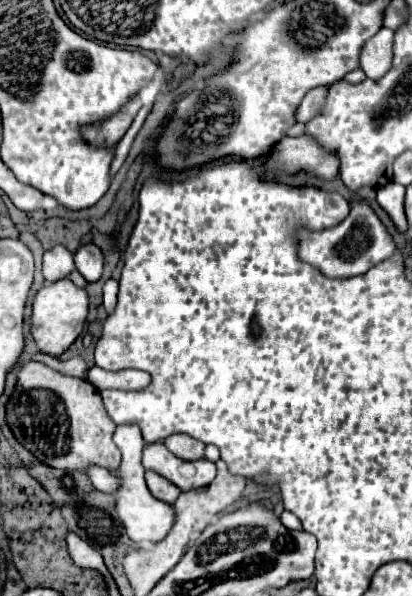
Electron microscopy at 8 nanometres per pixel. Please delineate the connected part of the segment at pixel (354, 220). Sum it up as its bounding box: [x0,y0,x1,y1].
[298,202,396,278]

